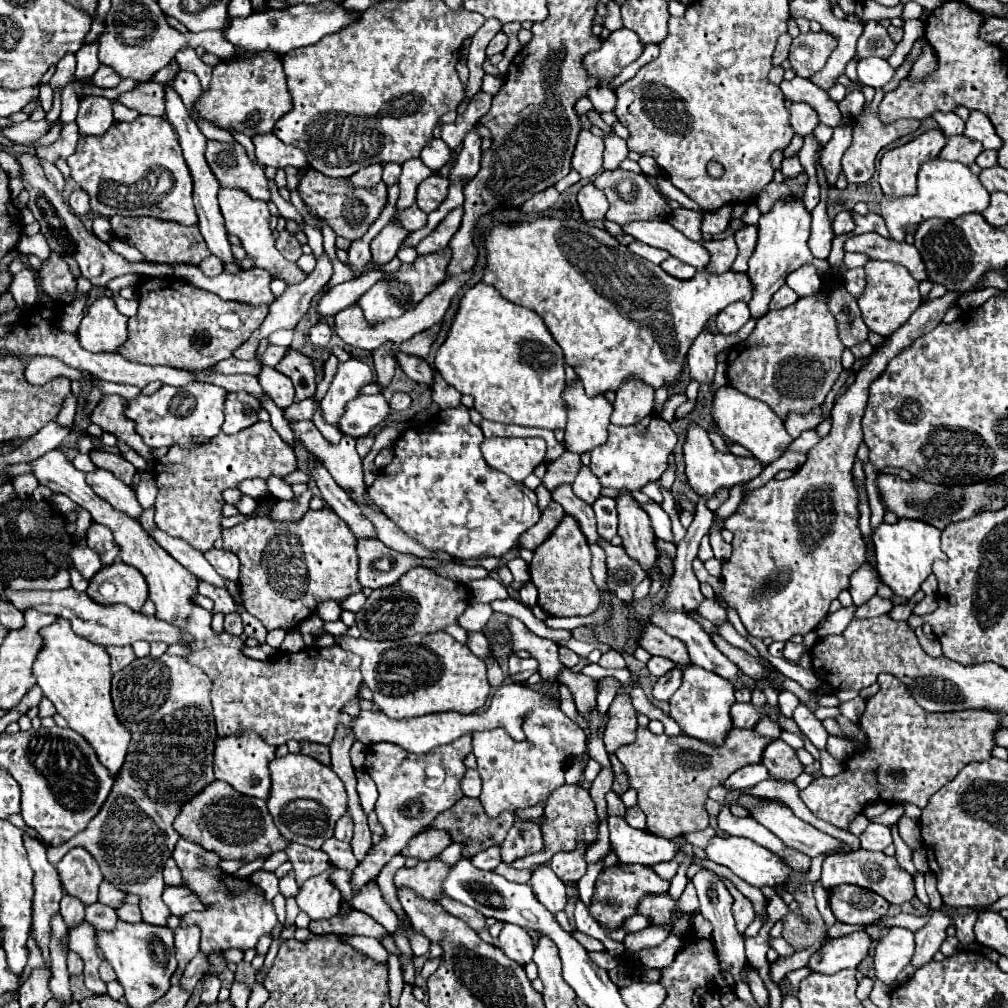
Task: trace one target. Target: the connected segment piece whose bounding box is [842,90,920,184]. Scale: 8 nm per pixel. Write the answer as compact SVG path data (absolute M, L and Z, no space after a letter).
M876 90L876 96L874 96L872 104L870 104L870 106L866 108L866 112L860 114L860 116L856 118L856 122L854 122L854 134L852 134L854 140L852 140L852 146L846 150L846 154L844 154L844 158L842 158L842 170L844 170L848 182L860 182L860 184L862 184L862 182L868 182L870 176L874 174L874 162L876 162L878 152L880 152L884 146L888 146L890 142L898 140L898 138L904 136L904 134L914 132L914 130L920 126L918 120L904 120L904 118L894 120L894 122L890 122L890 124L882 122L882 120L880 120L880 114L878 114L878 104L882 102L882 96L884 96L884 92L882 92L882 90Z

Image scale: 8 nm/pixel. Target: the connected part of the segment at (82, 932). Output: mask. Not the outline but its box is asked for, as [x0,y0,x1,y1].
[68,922,106,994]

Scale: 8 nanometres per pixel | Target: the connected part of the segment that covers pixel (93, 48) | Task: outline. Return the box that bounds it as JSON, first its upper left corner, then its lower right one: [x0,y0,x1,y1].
[76,42,100,80]

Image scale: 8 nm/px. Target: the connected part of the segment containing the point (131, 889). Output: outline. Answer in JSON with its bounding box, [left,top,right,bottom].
[48,654,218,926]

